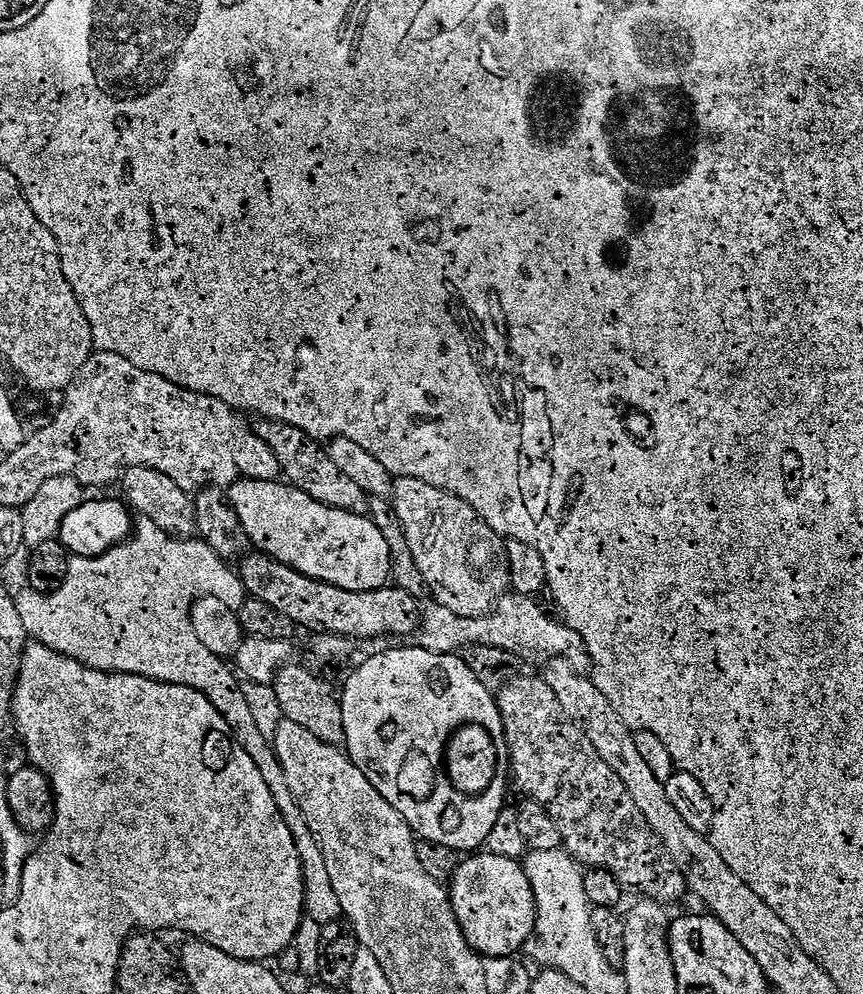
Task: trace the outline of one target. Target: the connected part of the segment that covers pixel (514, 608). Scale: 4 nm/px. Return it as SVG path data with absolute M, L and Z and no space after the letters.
M509 594L503 596L496 604L495 610L489 616L479 616L478 618L464 618L454 614L454 610L448 610L441 606L432 606L432 609L425 611L422 616L422 627L415 633L415 647L425 648L431 652L447 652L449 654L459 653L474 646L498 646L507 652L523 654L529 652L532 656L544 656L543 658L559 658L569 660L576 668L584 670L589 667L590 661L588 651L584 648L584 643L580 635L572 629L569 624L561 622L559 619L551 620L538 605L531 595Z

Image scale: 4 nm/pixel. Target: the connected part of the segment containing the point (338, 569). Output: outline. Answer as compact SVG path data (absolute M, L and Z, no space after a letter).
M237 480L227 489L228 501L234 506L242 526L246 526L246 534L252 540L252 548L264 552L270 558L306 574L306 578L314 578L326 582L330 586L338 586L342 590L365 592L378 590L389 583L392 575L392 556L384 531L377 526L375 520L368 516L359 516L346 510L338 510L310 498L300 488L291 483L274 480Z

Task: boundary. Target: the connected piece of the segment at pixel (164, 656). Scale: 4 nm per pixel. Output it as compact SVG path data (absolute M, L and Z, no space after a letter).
M140 518L135 521L132 535L109 552L72 556L68 562L68 576L64 579L64 585L55 592L45 594L35 592L31 586L24 586L20 593L15 593L14 599L18 618L22 618L25 633L33 641L50 646L63 656L88 664L91 668L97 668L99 672L134 674L151 680L161 680L164 684L190 686L206 694L206 698L210 698L210 702L214 702L214 706L226 718L236 741L243 746L246 754L250 754L250 758L254 758L258 770L262 770L262 778L266 778L266 786L270 786L270 794L274 794L274 802L286 826L296 824L298 818L304 816L302 806L298 806L294 794L290 794L286 770L282 770L282 762L276 757L273 741L269 737L268 740L264 737L258 722L260 720L252 712L237 673L231 667L228 669L224 665L227 663L221 657L210 654L210 650L206 650L206 645L198 639L198 634L194 634L192 605L201 596L222 598L222 602L233 606L243 604L246 593L244 583L240 581L239 571L230 566L229 561L221 558L203 540L177 538L153 520Z

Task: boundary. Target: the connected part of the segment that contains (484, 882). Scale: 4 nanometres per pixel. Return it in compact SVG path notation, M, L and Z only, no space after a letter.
M490 851L461 859L456 875L450 881L450 895L452 909L466 934L466 942L470 942L470 946L481 957L515 957L515 952L533 939L536 931L536 899L530 886L530 878L524 872L524 865L519 859L498 857Z

